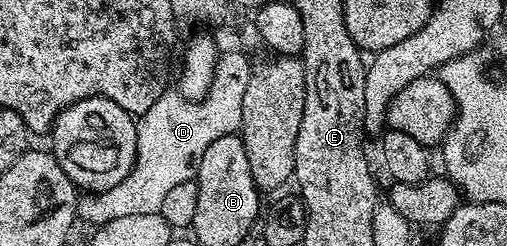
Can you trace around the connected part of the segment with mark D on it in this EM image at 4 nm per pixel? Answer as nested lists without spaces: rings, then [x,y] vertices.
[[[241,48],[219,52],[218,62],[214,68],[214,78],[206,96],[201,99],[187,99],[178,91],[163,93],[148,111],[144,111],[136,121],[136,159],[132,171],[116,187],[108,187],[102,193],[87,192],[79,196],[78,217],[86,220],[90,227],[104,223],[112,223],[112,219],[125,219],[128,215],[152,215],[160,213],[160,203],[180,183],[188,183],[198,176],[200,159],[204,159],[204,151],[216,143],[216,139],[224,139],[229,133],[237,134],[241,127],[241,108],[244,91],[247,90],[252,61],[245,57],[247,54]]]

